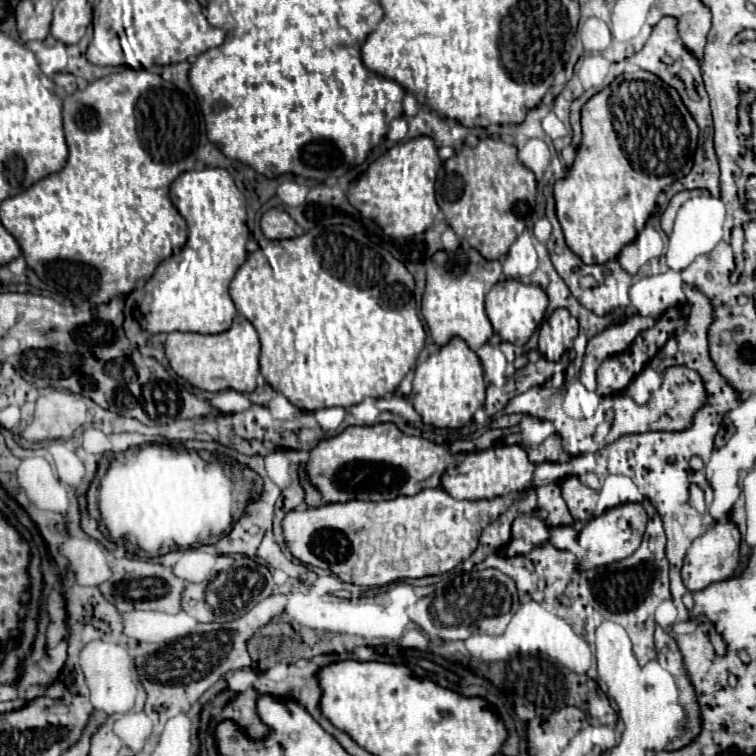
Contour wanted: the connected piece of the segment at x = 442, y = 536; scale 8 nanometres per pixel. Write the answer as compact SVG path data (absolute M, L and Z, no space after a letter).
M424 489L412 497L396 497L392 501L348 501L348 503L330 503L318 509L306 507L292 511L284 517L282 529L288 543L288 549L296 559L312 567L328 569L338 575L342 581L354 585L388 585L408 577L428 577L442 575L466 561L478 547L480 533L498 519L512 503L516 495L504 495L494 499L454 499L444 489Z

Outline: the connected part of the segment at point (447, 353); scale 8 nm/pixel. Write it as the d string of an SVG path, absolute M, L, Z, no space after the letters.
M460 337L450 339L438 351L434 351L424 363L420 363L414 371L410 401L414 409L422 415L424 423L428 425L440 429L462 427L472 419L474 411L484 405L484 397L486 397L486 381L482 363L478 355Z

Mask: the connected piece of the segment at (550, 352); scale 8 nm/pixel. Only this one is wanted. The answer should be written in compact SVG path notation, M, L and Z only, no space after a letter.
M556 309L540 327L538 349L544 359L558 361L560 355L572 347L578 335L578 321L568 313L568 309Z

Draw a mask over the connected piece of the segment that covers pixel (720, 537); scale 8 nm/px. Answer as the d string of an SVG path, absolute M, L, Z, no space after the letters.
M726 521L726 523L712 525L704 535L700 535L698 539L692 541L690 551L686 553L684 567L682 567L684 585L690 591L700 591L710 583L724 581L724 579L732 577L740 563L740 543L742 543L742 535L740 535L740 529L736 523Z

